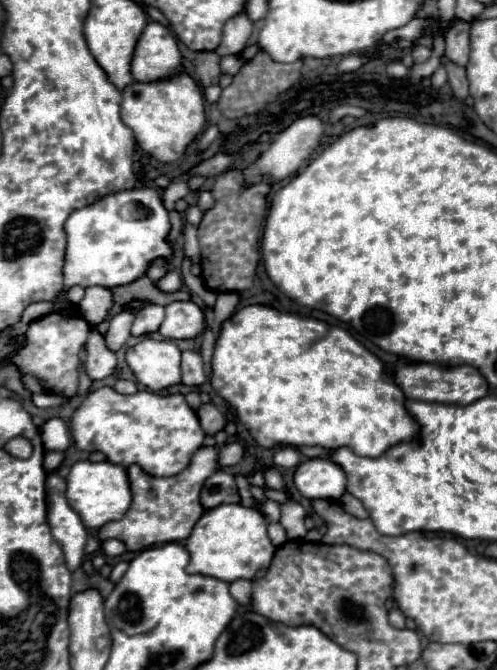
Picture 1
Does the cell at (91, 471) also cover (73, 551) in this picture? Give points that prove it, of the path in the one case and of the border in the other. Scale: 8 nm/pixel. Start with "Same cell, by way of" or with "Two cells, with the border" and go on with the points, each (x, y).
Two cells, with the border (66, 479), (65, 496), (67, 497), (67, 502), (79, 514), (86, 529), (90, 531)

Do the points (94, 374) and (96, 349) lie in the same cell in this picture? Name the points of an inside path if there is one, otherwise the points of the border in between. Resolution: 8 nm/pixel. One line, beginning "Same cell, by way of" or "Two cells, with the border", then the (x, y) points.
Same cell, by way of (90, 370)

